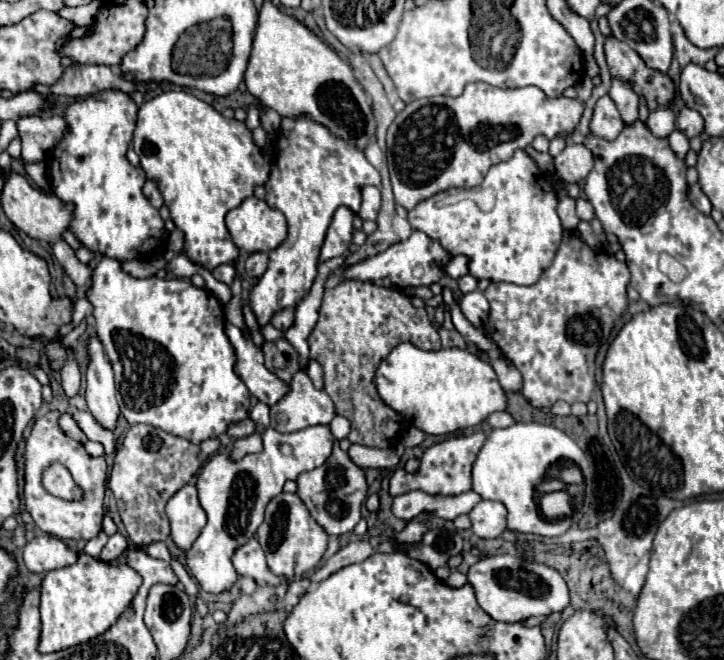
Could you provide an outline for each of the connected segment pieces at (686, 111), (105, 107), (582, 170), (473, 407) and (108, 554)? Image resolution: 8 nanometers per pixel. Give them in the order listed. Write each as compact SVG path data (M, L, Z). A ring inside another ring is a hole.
M682 108L678 112L678 120L676 120L676 126L680 132L684 132L688 138L692 136L698 136L704 128L704 120L700 116L700 112L692 110L692 108Z
M116 88L96 92L92 96L86 96L84 100L74 100L72 104L68 104L64 108L64 120L68 124L68 130L50 152L48 166L50 170L54 170L50 172L52 192L64 204L74 206L72 220L70 220L72 234L90 252L116 258L120 262L128 262L136 258L152 258L162 254L162 248L166 246L164 220L160 218L160 212L142 194L142 186L146 184L144 170L134 168L126 158L138 120L138 106L132 100L132 96Z
M566 144L554 158L554 166L564 182L580 182L592 170L592 152L584 144Z
M412 342L398 344L376 368L376 388L380 398L406 420L414 420L414 426L432 436L452 434L456 430L472 428L486 420L492 412L506 408L506 394L496 378L490 364L482 362L478 356L462 348L442 348L442 350L420 350Z
M116 532L114 536L110 536L110 540L108 540L108 544L104 546L100 558L102 558L104 562L112 562L112 560L116 560L116 558L128 548L128 544L130 544L130 542L128 542L120 532Z

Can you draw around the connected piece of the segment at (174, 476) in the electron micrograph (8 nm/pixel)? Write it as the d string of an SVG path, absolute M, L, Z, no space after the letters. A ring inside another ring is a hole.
M136 424L128 430L122 446L114 454L108 488L118 502L118 510L122 514L126 528L132 528L132 542L136 546L166 542L170 538L170 522L166 518L164 504L176 490L188 484L188 480L202 468L208 456L212 456L218 450L218 446L220 444L216 438L204 440L200 446L194 446L184 438L168 436L166 432L146 424ZM150 436L160 438L162 446L158 448L158 452L150 452L144 446L144 440Z

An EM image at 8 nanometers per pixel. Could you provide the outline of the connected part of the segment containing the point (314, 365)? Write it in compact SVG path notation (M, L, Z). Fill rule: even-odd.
M310 360L310 362L308 362L306 374L308 374L308 378L314 382L316 388L322 388L322 368L320 368L320 364L318 364L316 360Z

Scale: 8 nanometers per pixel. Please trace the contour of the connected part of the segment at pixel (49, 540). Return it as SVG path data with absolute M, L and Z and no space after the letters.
M36 536L23 548L23 560L29 571L46 573L68 564L74 564L82 552L74 550L70 544L56 536Z

